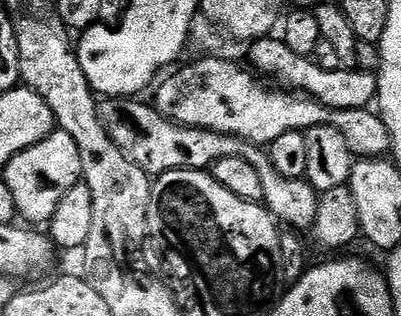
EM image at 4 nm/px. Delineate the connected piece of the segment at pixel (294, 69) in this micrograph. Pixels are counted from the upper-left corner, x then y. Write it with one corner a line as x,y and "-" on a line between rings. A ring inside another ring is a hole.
266,37
256,40
249,51
252,70
268,77
274,84
303,95
318,99
325,107
333,111
339,109
368,108
377,98
377,76
372,71
332,71
323,69
313,59
299,57
299,53
287,49
284,38
-
270,75
270,76
269,76
-
273,79
274,80
273,80
-
277,82
277,83
275,83

